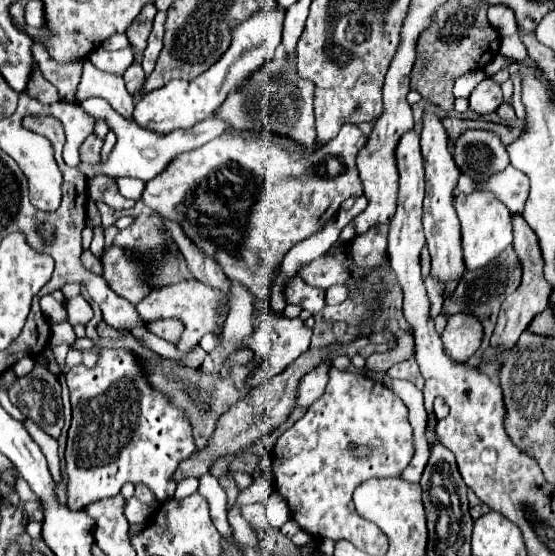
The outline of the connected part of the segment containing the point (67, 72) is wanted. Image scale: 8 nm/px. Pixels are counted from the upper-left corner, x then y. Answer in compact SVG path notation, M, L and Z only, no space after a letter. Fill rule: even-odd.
M33 42L33 56L37 56L37 64L43 76L59 90L59 98L66 102L75 102L75 88L77 88L86 58L73 62L57 62L49 56L41 42Z

